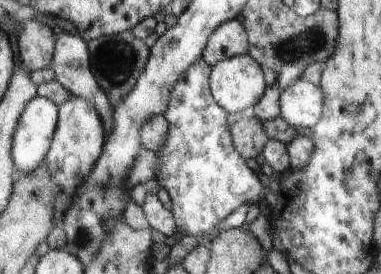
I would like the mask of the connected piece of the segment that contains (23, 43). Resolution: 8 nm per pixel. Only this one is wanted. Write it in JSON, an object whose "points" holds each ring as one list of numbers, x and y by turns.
{"points":[[29,20,23,25,17,39,17,55,31,71,43,70,53,58,53,32,47,23]]}

